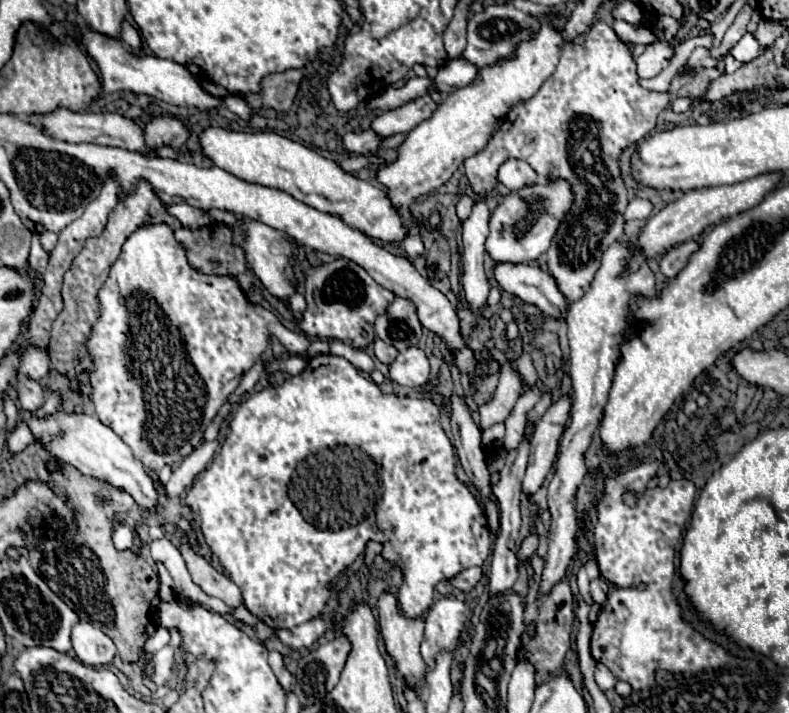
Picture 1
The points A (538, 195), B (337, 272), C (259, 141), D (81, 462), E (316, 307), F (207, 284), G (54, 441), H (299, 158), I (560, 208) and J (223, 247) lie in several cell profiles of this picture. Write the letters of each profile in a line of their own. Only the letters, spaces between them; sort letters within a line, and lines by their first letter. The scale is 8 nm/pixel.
A I
B E
C H
D G
F
J

